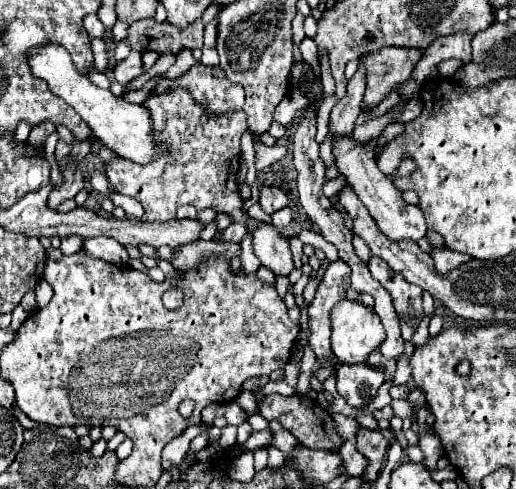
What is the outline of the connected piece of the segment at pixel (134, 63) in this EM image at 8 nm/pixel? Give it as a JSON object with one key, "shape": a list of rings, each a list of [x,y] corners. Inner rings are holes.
{"shape":[[[135,50],[129,54],[127,60],[117,64],[113,70],[113,76],[117,82],[131,82],[141,74],[143,74],[143,62],[141,62],[141,54]]]}

